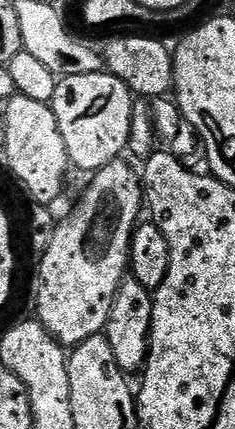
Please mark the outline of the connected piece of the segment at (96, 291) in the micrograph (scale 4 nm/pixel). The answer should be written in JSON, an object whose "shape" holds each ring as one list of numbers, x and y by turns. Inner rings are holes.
{"shape":[[125,161,109,162,90,177,91,185,79,205,58,221,58,228,42,249,39,293,35,296,37,319,67,350,106,329,119,287,129,272,131,239,140,223,145,197,140,173]]}

